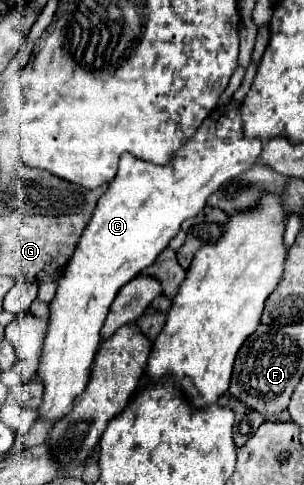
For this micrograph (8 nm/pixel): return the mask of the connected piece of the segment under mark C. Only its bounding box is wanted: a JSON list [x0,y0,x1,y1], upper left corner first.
[37,98,263,424]

